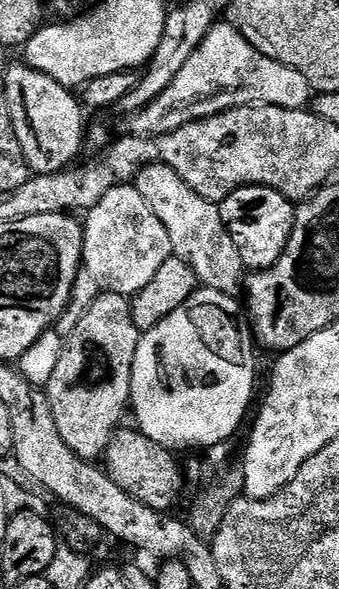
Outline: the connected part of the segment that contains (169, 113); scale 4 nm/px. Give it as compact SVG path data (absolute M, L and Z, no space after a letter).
M217 23L208 30L200 45L186 59L186 65L164 91L145 109L131 118L131 132L138 137L157 137L191 121L213 117L239 105L273 105L287 109L305 108L313 100L314 90L298 71L266 59L233 25Z

